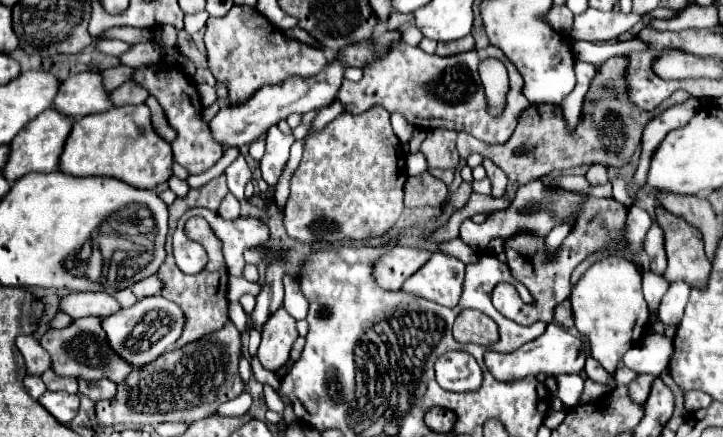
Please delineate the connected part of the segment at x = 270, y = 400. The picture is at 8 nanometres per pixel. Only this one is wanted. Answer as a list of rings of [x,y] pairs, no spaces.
[[[264,384],[263,390],[264,398],[268,409],[283,415],[285,409],[284,404],[280,400],[276,392],[273,390],[273,388],[269,385]]]

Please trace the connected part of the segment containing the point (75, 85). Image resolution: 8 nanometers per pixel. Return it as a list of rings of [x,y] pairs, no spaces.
[[[78,73],[60,83],[52,107],[70,119],[108,111],[112,105],[98,73]]]

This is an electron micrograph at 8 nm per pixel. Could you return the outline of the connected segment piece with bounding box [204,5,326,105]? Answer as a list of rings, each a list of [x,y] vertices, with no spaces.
[[[234,5],[228,15],[220,17],[220,19],[210,17],[206,23],[204,43],[206,43],[206,53],[208,53],[208,69],[212,71],[216,81],[226,83],[230,105],[240,105],[240,103],[248,101],[264,85],[280,85],[290,77],[312,77],[312,75],[320,73],[326,63],[326,57],[324,57],[324,51],[320,45],[300,43],[300,41],[284,35],[274,25],[270,27],[270,23],[254,7]]]

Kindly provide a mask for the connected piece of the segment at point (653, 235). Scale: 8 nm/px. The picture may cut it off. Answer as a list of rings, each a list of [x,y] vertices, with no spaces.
[[[654,221],[648,235],[646,235],[646,241],[644,241],[644,251],[646,255],[650,257],[650,269],[658,275],[664,273],[666,269],[666,251],[664,251],[664,231],[662,227]]]

